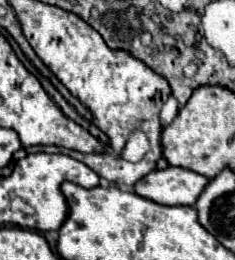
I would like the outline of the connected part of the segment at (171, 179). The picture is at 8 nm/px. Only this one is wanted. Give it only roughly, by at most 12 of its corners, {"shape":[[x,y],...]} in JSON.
{"shape":[[184,167],[142,177],[134,191],[160,205],[194,205],[208,177]]}

